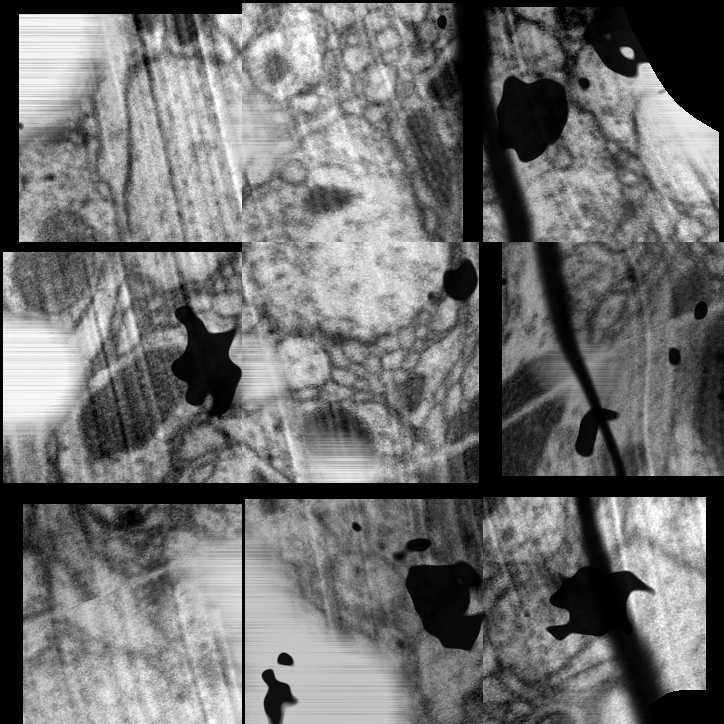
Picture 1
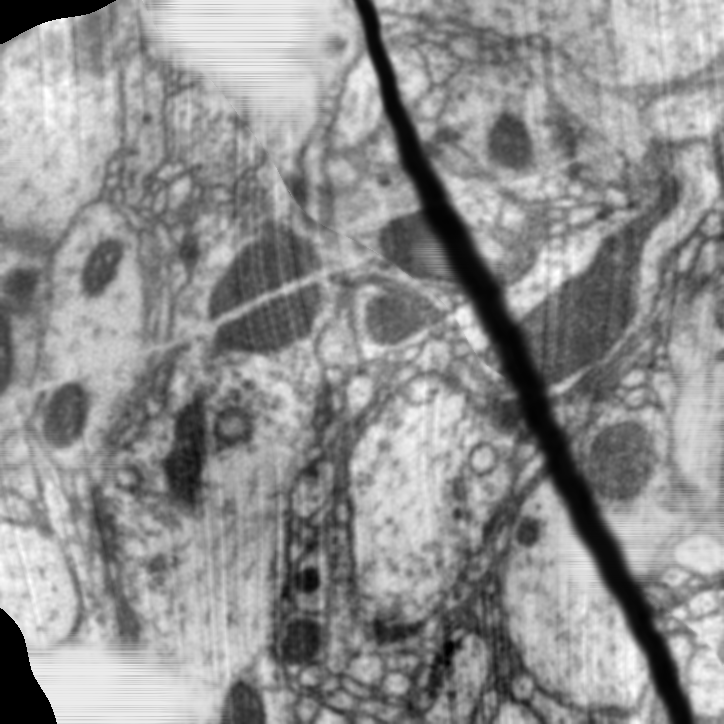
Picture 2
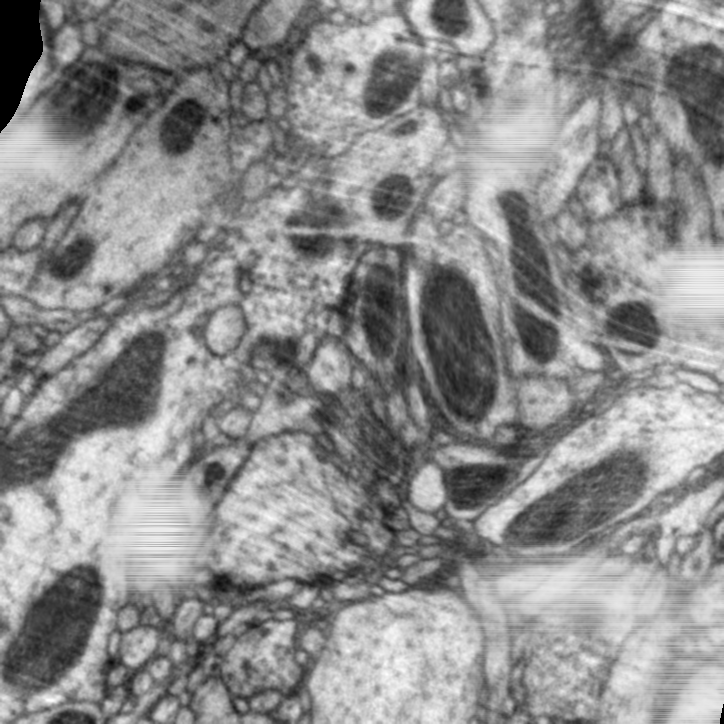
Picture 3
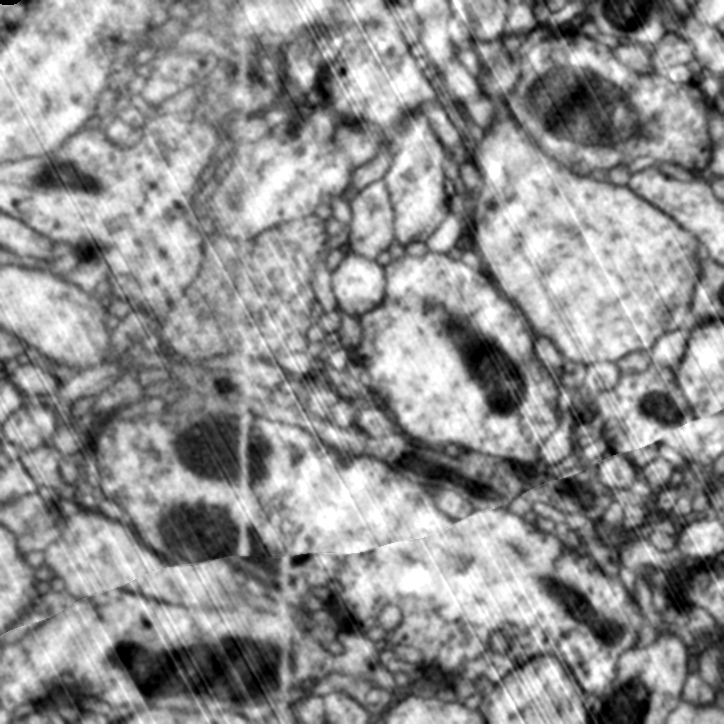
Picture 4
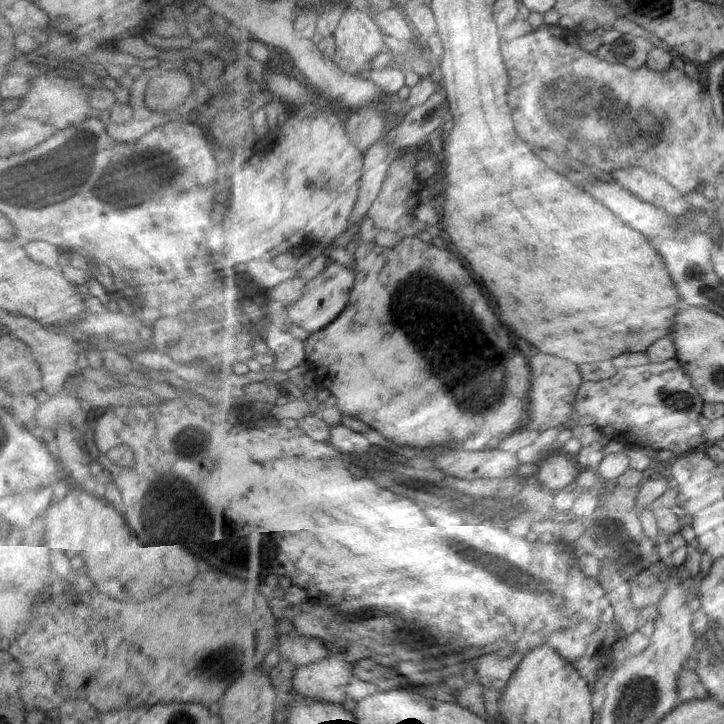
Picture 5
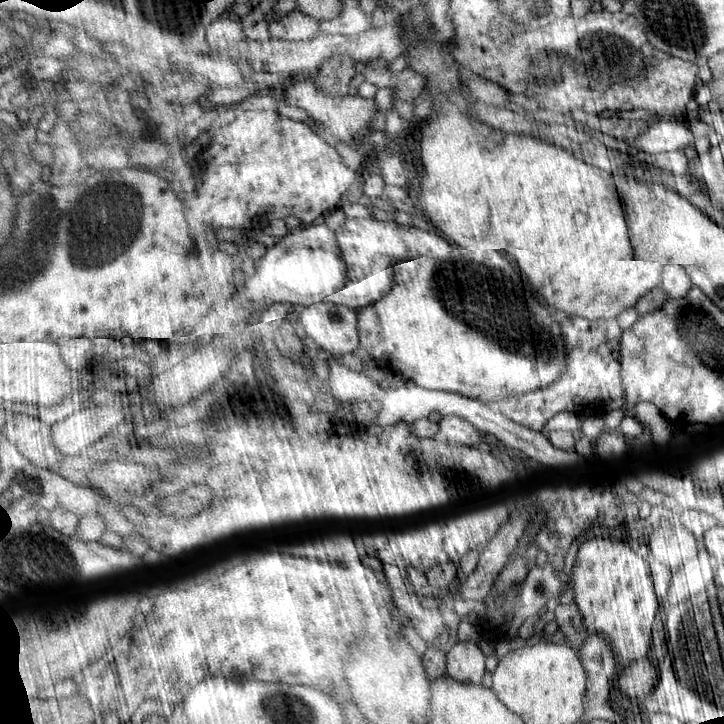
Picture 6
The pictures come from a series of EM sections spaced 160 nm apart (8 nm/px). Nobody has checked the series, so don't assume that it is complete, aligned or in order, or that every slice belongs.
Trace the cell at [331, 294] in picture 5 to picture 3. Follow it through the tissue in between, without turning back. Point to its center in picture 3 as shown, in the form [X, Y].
[426, 495]

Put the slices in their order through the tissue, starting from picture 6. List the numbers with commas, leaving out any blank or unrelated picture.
6, 5, 4, 1, 2, 3

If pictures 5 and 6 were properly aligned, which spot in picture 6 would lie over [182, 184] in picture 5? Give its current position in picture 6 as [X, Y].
[142, 209]

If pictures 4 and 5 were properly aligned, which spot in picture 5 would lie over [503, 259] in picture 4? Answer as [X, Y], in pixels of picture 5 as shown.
[486, 250]

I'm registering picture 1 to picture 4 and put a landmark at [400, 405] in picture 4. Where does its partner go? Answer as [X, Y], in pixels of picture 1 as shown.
[415, 297]

